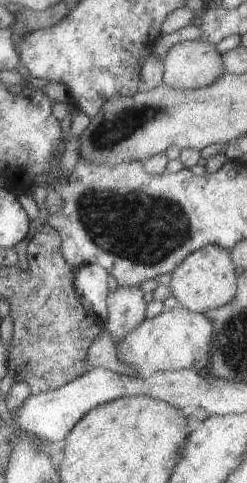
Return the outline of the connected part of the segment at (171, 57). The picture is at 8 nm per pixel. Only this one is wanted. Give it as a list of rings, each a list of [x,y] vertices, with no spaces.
[[[186,40],[172,45],[162,59],[162,83],[173,89],[211,85],[223,72],[221,54],[205,41]]]

